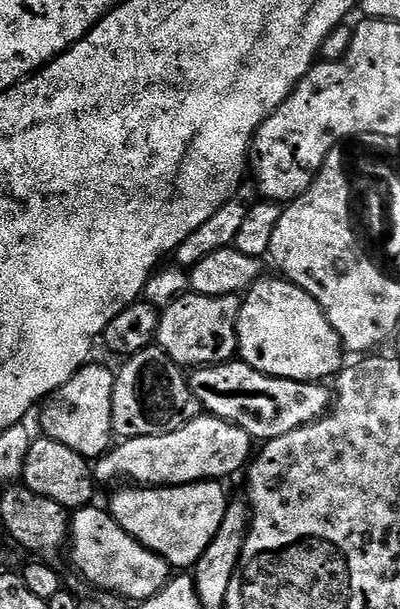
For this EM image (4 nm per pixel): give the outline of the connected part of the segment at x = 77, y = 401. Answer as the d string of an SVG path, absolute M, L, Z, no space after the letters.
M86 363L63 386L45 397L40 405L41 428L46 437L75 450L75 454L93 462L109 451L115 440L113 431L114 369L101 364Z

